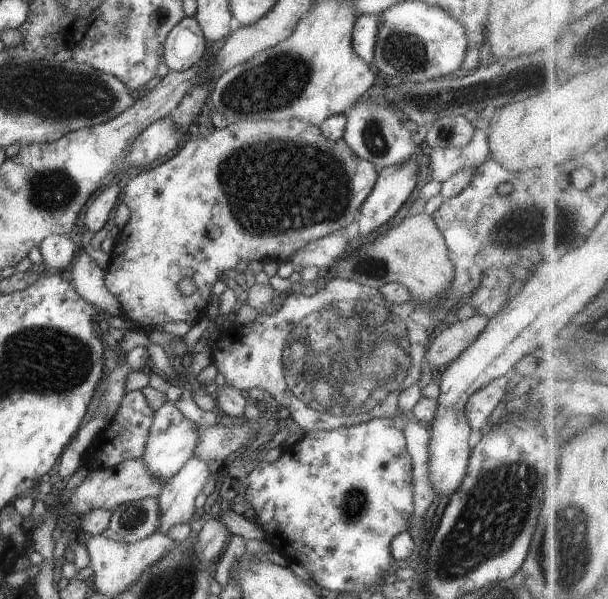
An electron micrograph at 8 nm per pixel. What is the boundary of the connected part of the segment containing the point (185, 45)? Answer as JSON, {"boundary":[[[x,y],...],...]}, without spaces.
{"boundary":[[[185,16],[169,31],[162,53],[170,71],[184,72],[202,60],[208,43],[194,16]]]}

